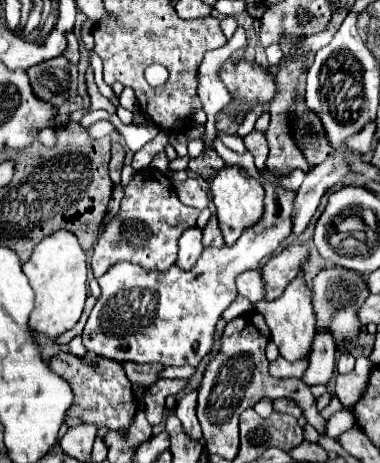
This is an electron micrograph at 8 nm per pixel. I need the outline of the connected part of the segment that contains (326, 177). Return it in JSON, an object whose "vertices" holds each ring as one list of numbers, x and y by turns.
{"vertices":[[336,153,330,159,326,159,324,163,310,169,304,183,298,189,296,207,294,207,294,215,292,215,292,221,294,221,292,231,296,235,300,235,308,227,312,215,318,209,322,195,330,187,338,185,346,177,346,173,348,173,348,165,344,163,344,155,336,155]]}

